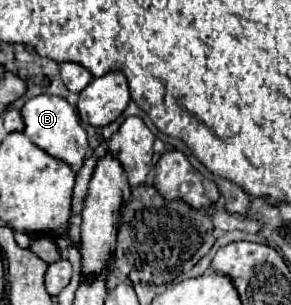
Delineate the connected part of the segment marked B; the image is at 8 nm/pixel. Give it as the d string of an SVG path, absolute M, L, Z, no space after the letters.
M39 94L35 98L29 98L21 108L21 116L23 116L23 124L25 124L23 132L29 136L29 140L33 144L37 144L47 154L67 162L75 172L79 172L79 168L85 160L85 152L89 148L87 132L81 126L75 108L65 98L51 96L51 94Z

